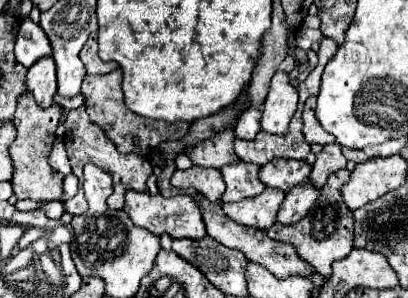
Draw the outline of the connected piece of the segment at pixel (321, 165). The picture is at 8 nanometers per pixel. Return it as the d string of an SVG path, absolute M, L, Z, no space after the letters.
M337 143L333 145L325 145L323 151L317 155L317 161L313 163L313 171L311 171L311 183L315 189L323 189L323 185L327 183L327 177L337 173L339 169L343 169L347 165L347 159L341 153L341 147Z

